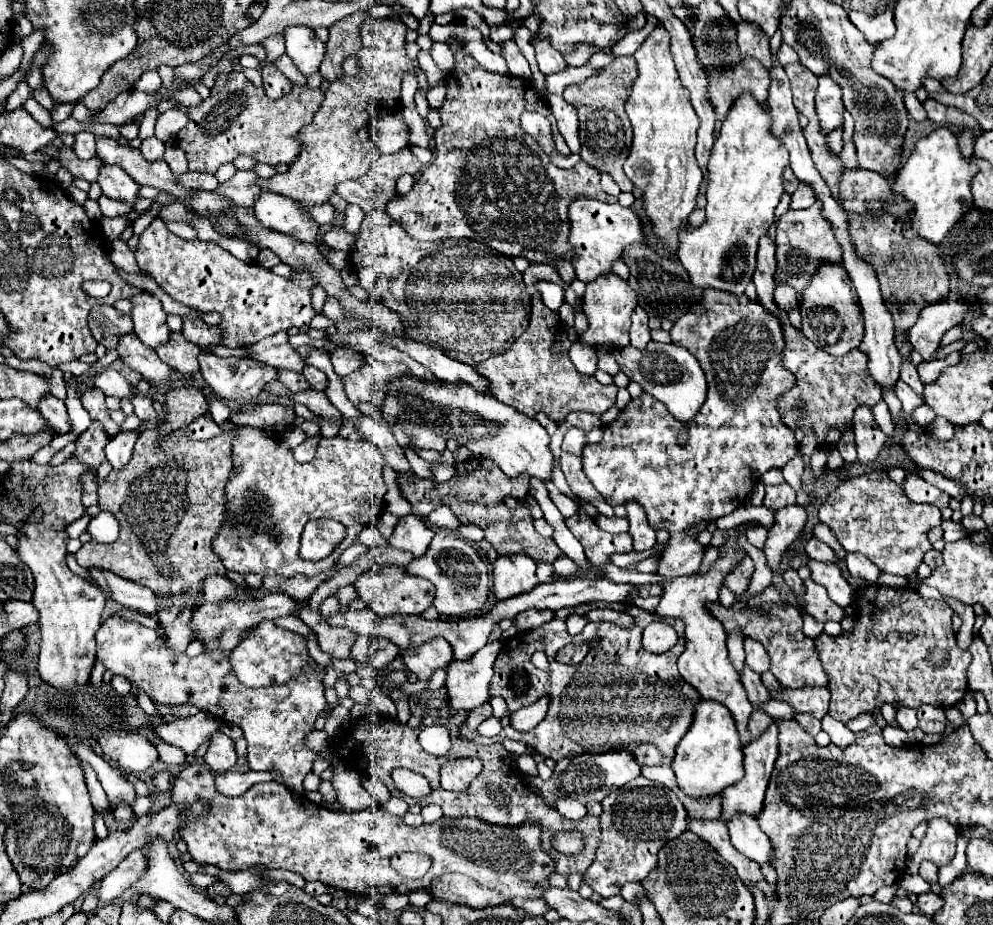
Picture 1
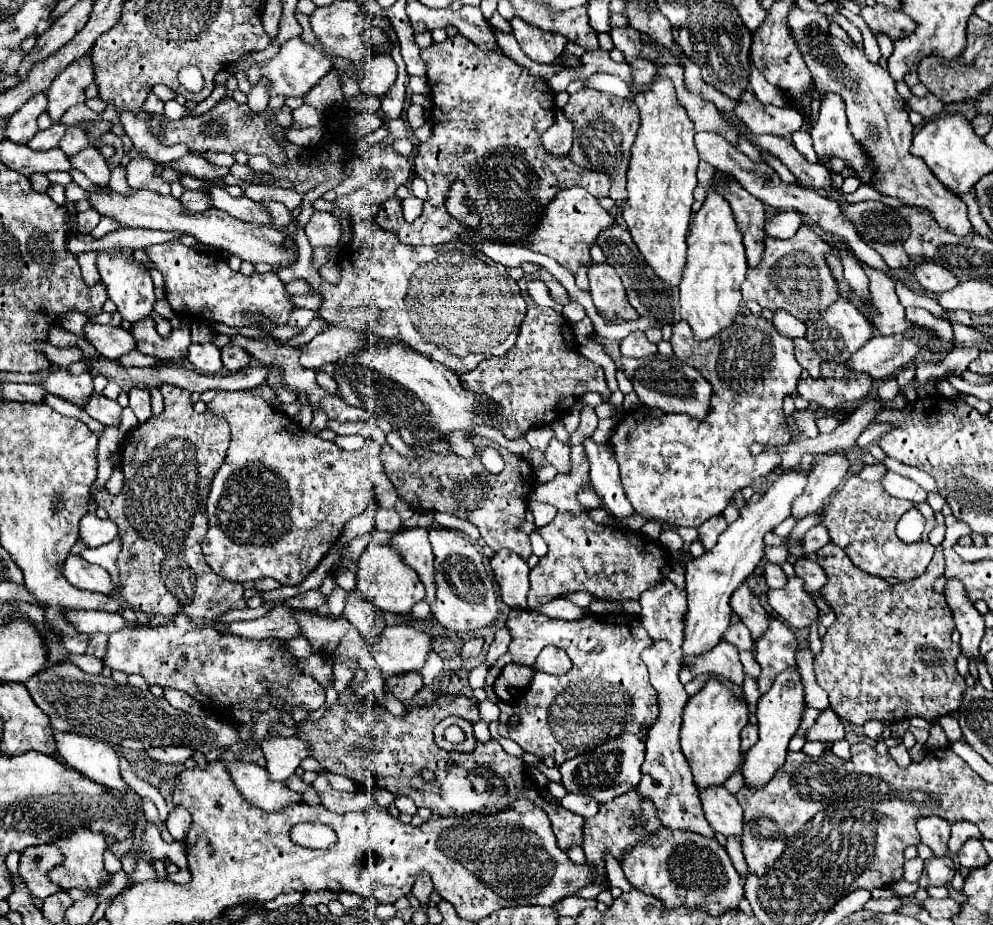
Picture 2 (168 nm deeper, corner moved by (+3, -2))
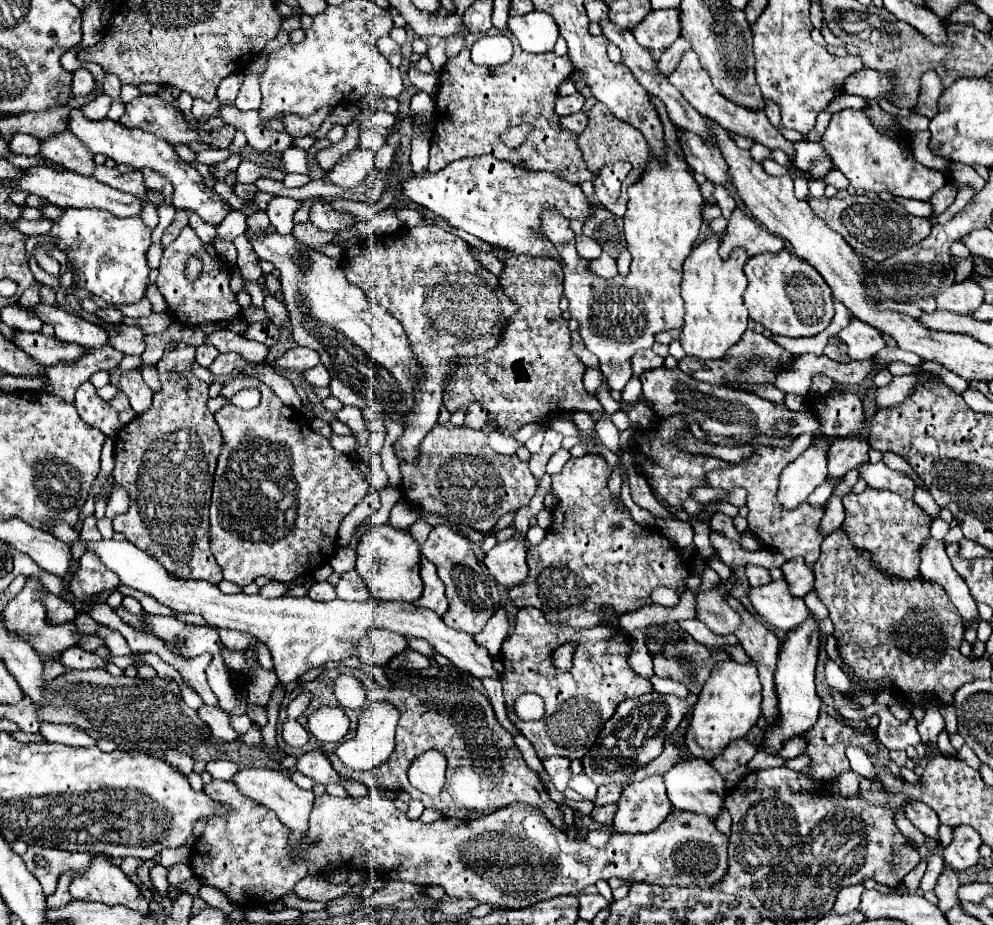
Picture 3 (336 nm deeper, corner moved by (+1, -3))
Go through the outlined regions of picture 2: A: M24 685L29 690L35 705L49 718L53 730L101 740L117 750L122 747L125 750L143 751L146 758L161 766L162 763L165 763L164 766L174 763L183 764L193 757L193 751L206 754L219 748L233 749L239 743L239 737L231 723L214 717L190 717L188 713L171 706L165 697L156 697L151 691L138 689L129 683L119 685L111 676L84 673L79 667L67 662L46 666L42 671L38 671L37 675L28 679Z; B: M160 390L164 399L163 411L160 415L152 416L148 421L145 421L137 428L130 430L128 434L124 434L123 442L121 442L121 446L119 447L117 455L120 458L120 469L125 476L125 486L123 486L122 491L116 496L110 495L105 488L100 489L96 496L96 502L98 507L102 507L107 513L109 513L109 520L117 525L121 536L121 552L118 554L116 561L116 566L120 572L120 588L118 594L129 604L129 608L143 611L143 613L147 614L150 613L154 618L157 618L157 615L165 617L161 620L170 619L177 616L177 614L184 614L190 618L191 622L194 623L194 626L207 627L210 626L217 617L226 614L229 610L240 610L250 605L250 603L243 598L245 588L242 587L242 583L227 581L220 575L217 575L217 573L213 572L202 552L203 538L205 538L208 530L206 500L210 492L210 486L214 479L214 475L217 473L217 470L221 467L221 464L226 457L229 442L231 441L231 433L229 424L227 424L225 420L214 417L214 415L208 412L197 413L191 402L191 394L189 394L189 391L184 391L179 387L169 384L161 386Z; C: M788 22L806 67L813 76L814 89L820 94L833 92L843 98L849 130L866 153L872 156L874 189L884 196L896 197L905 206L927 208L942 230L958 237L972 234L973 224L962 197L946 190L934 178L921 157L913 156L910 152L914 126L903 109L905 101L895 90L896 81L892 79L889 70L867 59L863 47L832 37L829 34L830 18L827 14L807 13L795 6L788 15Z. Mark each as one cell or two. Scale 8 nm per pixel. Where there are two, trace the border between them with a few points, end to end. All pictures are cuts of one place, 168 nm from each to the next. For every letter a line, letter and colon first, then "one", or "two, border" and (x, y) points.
A: two, border (193, 750), (181, 745), (167, 745), (147, 749), (144, 752)
B: one
C: one

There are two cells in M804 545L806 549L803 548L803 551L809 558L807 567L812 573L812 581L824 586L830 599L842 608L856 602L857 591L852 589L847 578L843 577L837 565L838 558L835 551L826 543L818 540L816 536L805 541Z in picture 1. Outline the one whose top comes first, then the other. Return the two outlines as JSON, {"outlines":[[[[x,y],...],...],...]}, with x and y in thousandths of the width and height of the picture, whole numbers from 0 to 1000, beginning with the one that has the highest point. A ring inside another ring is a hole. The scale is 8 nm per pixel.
{"outlines":[[[[818,579],[815,584],[809,587],[812,589],[812,594],[809,596],[815,604],[825,606],[827,609],[839,609],[843,610],[844,603],[841,596],[837,594],[832,587],[824,584],[822,579]]],[[[818,604],[814,605],[818,628],[826,631],[834,639],[834,643],[840,652],[846,656],[854,656],[857,652],[862,651],[862,640],[854,631],[853,625],[849,624],[848,617],[843,610],[827,609]]]]}

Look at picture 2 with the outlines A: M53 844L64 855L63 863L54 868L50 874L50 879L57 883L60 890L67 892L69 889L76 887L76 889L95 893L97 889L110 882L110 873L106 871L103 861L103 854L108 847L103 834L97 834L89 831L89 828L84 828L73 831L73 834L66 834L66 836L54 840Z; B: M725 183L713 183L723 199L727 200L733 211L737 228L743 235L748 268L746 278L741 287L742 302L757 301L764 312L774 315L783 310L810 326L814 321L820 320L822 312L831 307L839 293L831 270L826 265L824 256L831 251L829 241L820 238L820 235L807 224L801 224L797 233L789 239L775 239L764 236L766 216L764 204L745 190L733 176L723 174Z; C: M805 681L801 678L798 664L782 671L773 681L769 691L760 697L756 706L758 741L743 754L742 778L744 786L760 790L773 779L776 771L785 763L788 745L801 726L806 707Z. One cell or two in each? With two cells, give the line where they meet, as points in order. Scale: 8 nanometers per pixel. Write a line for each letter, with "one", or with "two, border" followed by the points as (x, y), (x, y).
A: one
B: two, border (764, 236), (761, 239), (763, 250), (758, 263), (748, 266)
C: one

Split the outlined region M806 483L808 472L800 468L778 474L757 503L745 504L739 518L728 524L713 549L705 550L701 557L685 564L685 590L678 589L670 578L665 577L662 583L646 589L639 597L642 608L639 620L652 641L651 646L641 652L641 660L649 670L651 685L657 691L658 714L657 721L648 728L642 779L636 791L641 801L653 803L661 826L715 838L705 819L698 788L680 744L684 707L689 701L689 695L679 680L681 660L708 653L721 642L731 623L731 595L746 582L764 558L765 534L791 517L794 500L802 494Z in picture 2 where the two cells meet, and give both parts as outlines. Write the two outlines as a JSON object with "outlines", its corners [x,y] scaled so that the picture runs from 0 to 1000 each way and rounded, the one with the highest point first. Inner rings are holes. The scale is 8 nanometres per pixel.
{"outlines":[[[[806,506],[797,507],[782,514],[778,524],[772,529],[762,544],[751,544],[744,560],[733,566],[726,576],[722,589],[704,603],[696,604],[690,614],[691,668],[687,707],[700,710],[718,703],[727,692],[727,686],[735,678],[737,656],[736,643],[751,629],[769,603],[769,579],[798,557],[798,546],[814,522],[814,510]]],[[[670,624],[661,635],[651,637],[645,643],[644,651],[647,657],[644,670],[657,693],[656,698],[646,705],[646,714],[654,724],[656,741],[662,747],[663,772],[662,779],[653,787],[651,816],[646,831],[647,842],[640,855],[646,866],[658,868],[666,893],[678,897],[699,898],[720,906],[717,894],[710,885],[703,852],[685,804],[689,764],[694,758],[694,751],[684,735],[686,714],[690,710],[687,707],[687,696],[692,662],[691,640],[683,637],[676,630],[675,625]]]]}

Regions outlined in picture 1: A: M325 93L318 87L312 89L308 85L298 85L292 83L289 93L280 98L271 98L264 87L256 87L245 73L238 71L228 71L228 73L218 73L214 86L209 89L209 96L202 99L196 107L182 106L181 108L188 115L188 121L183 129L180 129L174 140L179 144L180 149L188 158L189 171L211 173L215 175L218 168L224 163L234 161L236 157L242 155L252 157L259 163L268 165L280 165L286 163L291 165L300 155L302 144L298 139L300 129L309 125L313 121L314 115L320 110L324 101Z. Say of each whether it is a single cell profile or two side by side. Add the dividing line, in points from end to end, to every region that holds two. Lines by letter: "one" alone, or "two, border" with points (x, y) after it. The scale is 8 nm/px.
A: one

